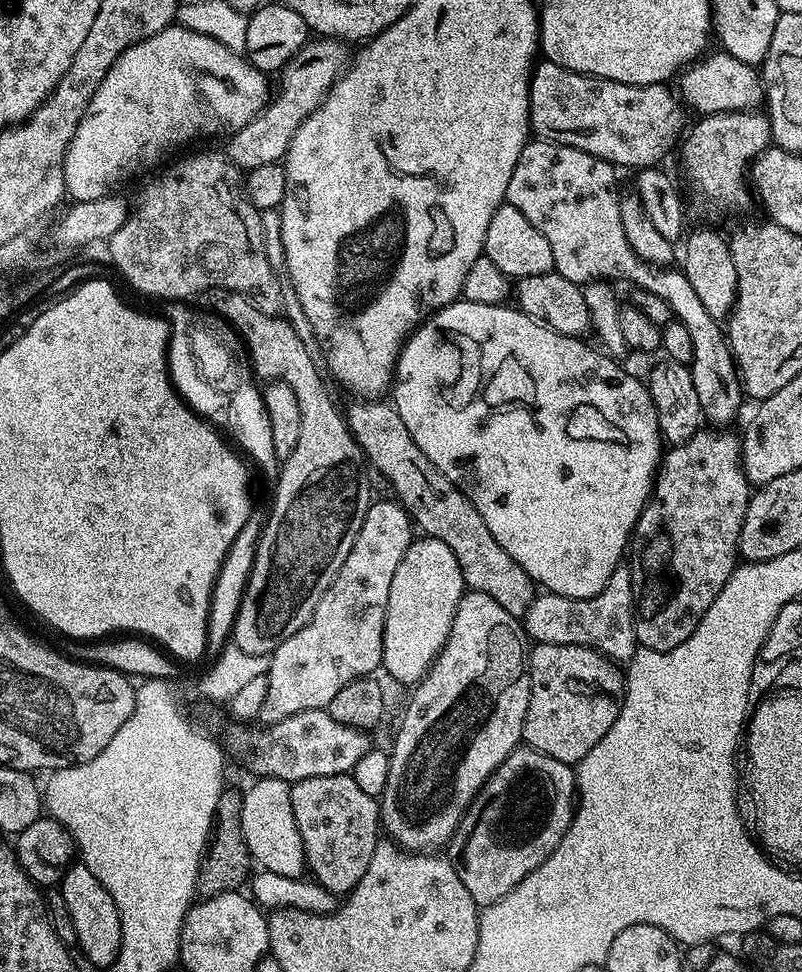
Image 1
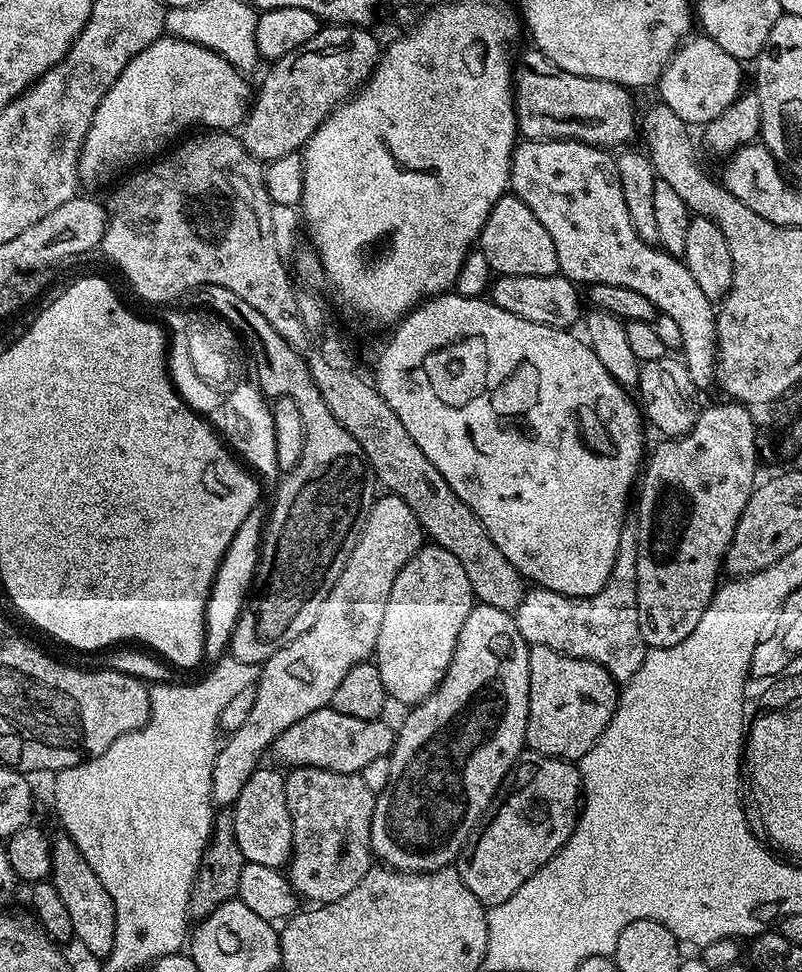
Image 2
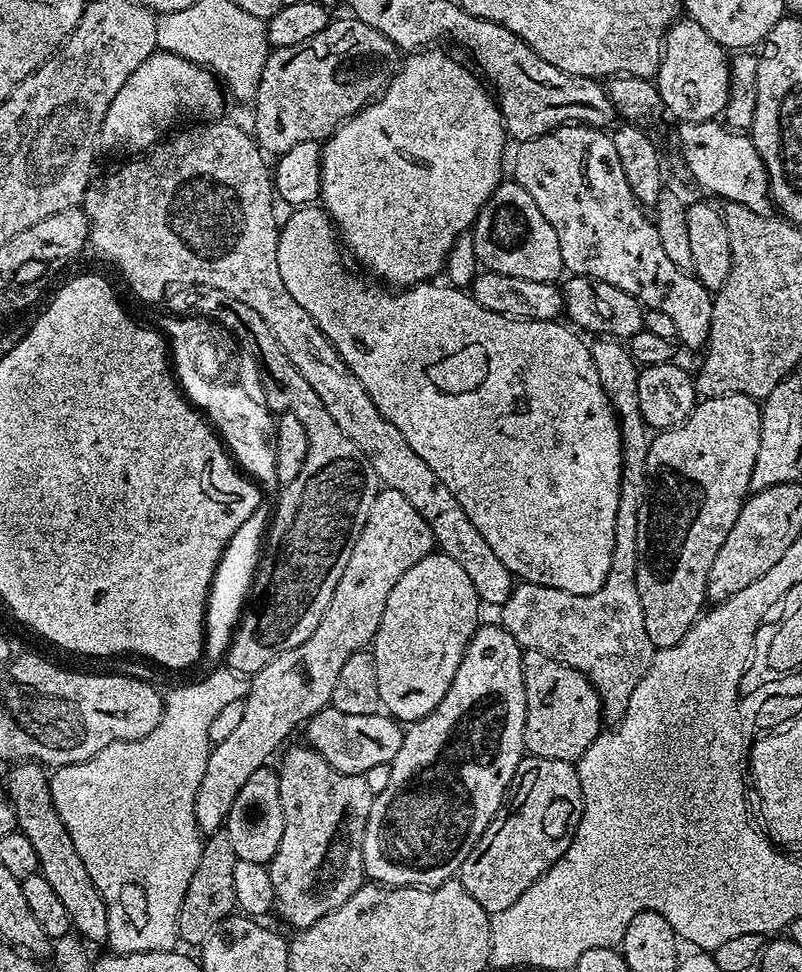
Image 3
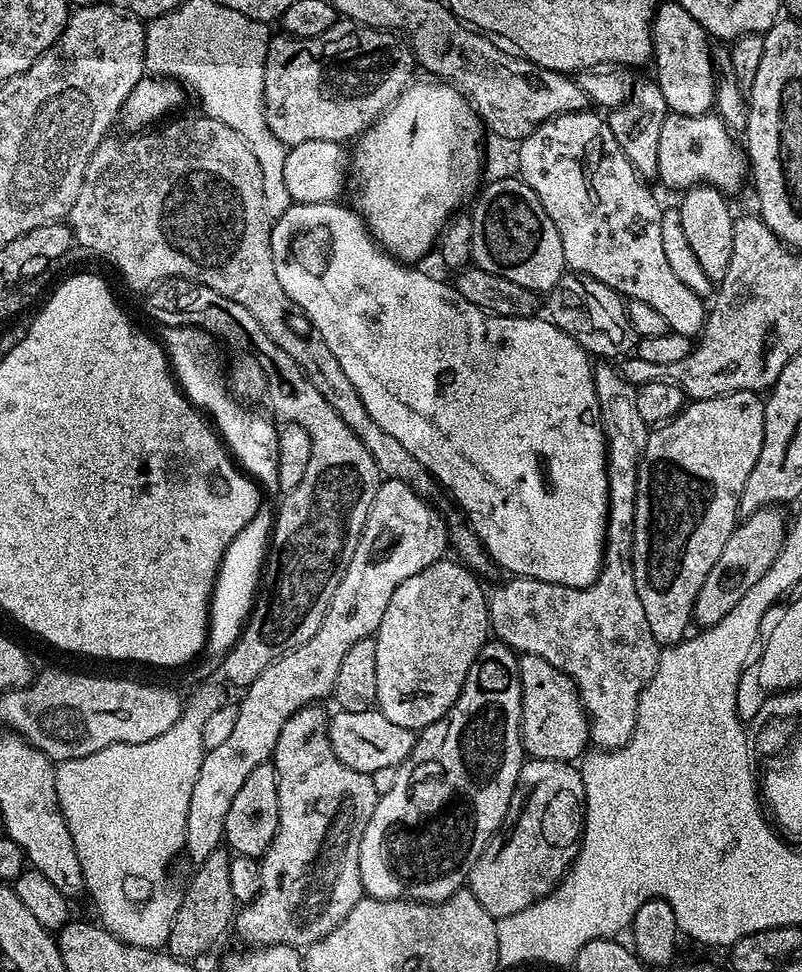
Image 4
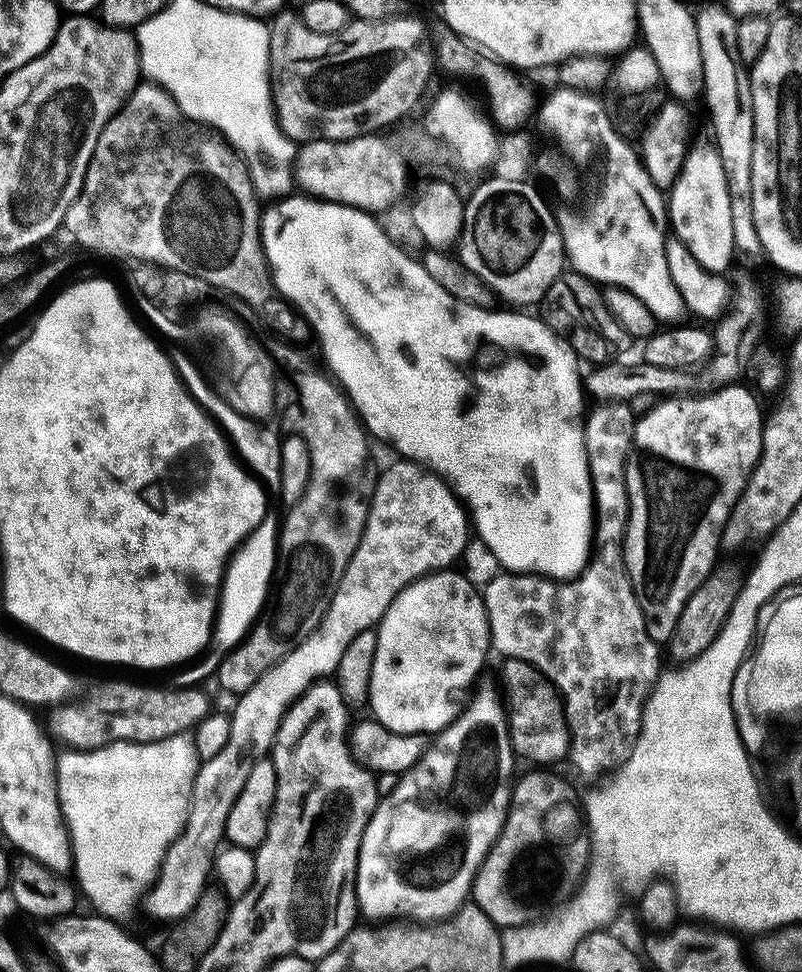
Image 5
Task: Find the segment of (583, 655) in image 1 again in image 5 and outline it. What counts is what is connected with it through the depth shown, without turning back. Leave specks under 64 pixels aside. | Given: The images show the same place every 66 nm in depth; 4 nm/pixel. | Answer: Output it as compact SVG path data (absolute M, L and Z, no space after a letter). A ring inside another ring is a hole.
M508 658L503 663L508 733L512 735L515 755L533 760L536 763L533 765L536 766L552 766L555 760L560 760L563 756L565 759L570 752L570 731L562 696L556 685L551 680L546 680L533 664L527 664L524 660Z

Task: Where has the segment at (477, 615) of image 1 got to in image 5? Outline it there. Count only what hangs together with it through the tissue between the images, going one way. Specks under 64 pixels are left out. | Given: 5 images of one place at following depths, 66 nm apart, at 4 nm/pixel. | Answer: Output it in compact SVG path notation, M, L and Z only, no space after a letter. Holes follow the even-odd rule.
M477 687L471 693L470 699L465 703L462 711L451 720L443 730L435 737L436 740L425 747L424 753L418 758L415 766L408 769L393 783L392 792L383 797L377 803L374 814L364 831L364 837L360 843L360 857L356 863L356 898L359 907L368 916L384 916L380 918L392 918L395 912L401 912L401 917L415 918L420 922L439 922L452 913L459 910L469 899L472 882L476 878L476 871L486 858L486 854L492 849L492 843L498 838L502 830L504 820L508 817L508 805L512 802L512 790L514 787L514 775L512 776L512 760L514 761L514 749L512 735L508 733L508 712L501 693L492 688Z

